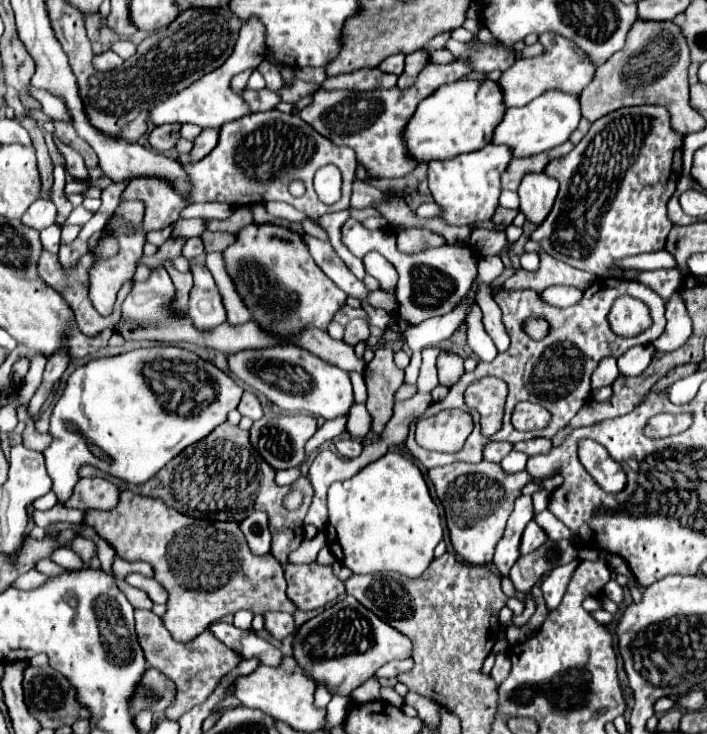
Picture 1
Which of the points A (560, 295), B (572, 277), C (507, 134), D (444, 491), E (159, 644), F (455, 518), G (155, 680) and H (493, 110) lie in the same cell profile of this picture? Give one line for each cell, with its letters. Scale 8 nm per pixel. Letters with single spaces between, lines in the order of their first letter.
A
B
C
D F
E
G
H

